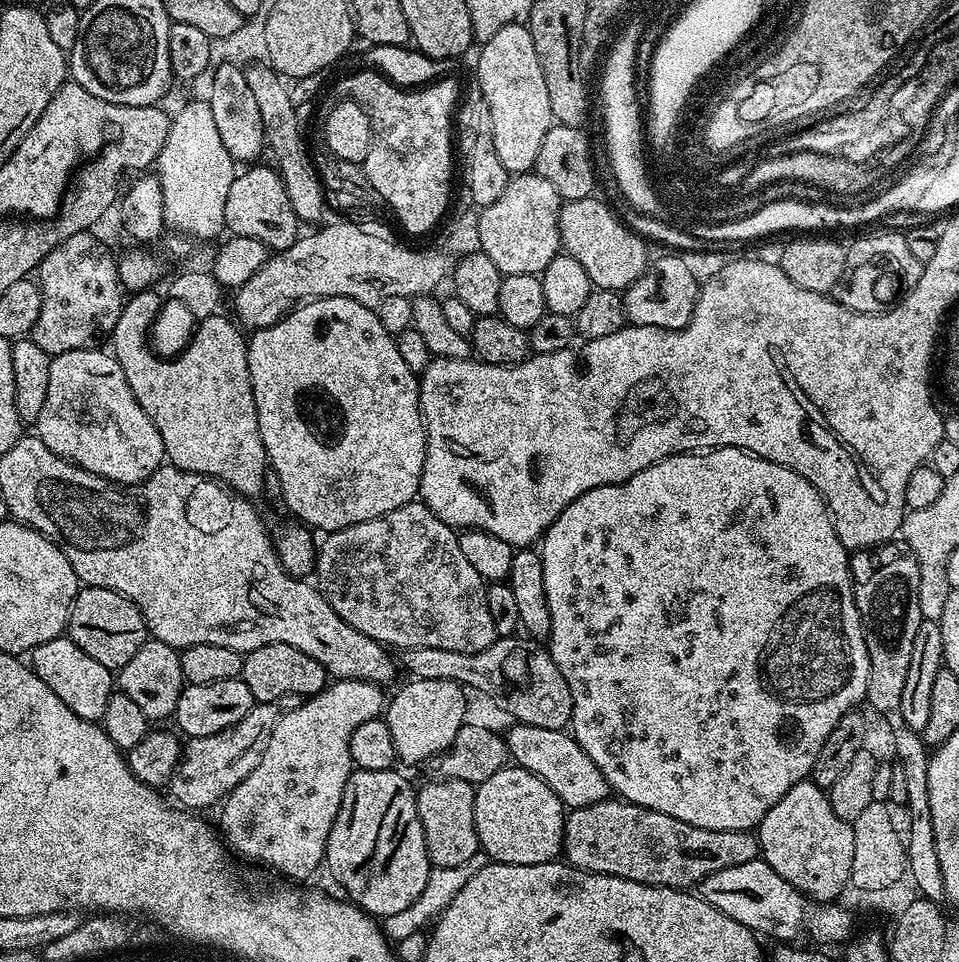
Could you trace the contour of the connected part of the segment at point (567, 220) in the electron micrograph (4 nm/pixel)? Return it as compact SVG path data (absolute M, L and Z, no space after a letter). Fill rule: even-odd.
M595 195L581 200L561 203L558 230L563 251L582 262L582 270L590 274L590 282L596 288L623 290L644 273L650 263L649 245L641 236L635 236Z

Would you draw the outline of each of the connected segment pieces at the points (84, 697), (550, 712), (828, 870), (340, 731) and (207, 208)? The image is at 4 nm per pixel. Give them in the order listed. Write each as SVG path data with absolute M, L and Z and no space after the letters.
M65 634L54 638L50 642L42 642L30 653L30 667L33 672L78 714L78 718L91 720L93 722L103 721L106 714L106 702L110 702L114 691L113 669L102 666L102 662L97 662L72 641L72 637Z
M520 634L501 636L486 646L486 650L474 654L434 650L434 646L426 646L407 649L403 656L402 668L409 672L409 677L417 680L454 680L469 689L481 688L502 711L512 712L513 721L542 726L542 730L564 730L571 725L570 686L566 686L566 678L562 678L562 670L558 670L547 647L531 638Z
M811 779L803 780L794 785L770 810L761 818L758 825L758 839L760 842L759 855L776 871L790 886L794 886L803 896L812 902L832 902L844 892L844 887L849 887L854 866L854 830L851 823L838 814L828 801L828 793Z
M333 679L318 695L307 697L294 710L280 718L278 726L274 726L274 734L270 734L262 750L262 762L258 762L258 766L254 766L254 770L250 770L250 774L246 774L246 778L234 786L234 790L224 797L218 808L219 831L227 847L237 857L240 855L248 860L257 860L289 876L292 882L300 882L296 880L314 875L316 867L325 863L324 851L330 830L334 826L334 818L338 818L338 806L342 806L342 794L346 790L348 775L354 771L350 758L350 734L354 734L362 722L377 719L385 711L384 692L381 685L365 680Z
M207 99L192 100L174 112L170 134L162 146L159 160L154 165L154 175L160 179L162 186L164 223L173 233L183 234L197 241L198 239L215 241L225 231L226 194L230 194L230 182L234 182L237 174L237 161L233 160L226 146L222 146L218 125L214 122L214 114L210 110Z

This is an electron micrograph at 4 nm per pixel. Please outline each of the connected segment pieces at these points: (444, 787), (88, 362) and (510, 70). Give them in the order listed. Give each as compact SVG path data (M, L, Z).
M436 778L433 784L422 787L416 793L418 818L422 818L422 830L426 834L428 858L435 867L462 866L474 854L481 851L480 839L474 822L474 798L476 790L473 785L461 780Z
M99 347L83 348L52 357L46 402L42 414L38 414L34 432L46 446L50 446L50 450L54 450L54 454L66 458L71 464L115 484L141 484L165 463L162 434L158 434L158 426L150 422L150 414L138 406L138 398L134 398L134 390L130 390L130 382L126 382L126 374L122 374L122 366L118 366L115 356L111 351L100 351Z
M523 23L507 24L502 26L502 30L498 30L498 34L494 34L494 38L483 41L481 48L484 49L476 60L474 80L482 86L482 94L490 106L490 122L494 122L494 150L498 150L498 158L509 174L531 172L536 166L542 138L546 138L554 123L550 110L550 94L546 94L546 78L542 78L542 66L534 51L534 38L530 38Z

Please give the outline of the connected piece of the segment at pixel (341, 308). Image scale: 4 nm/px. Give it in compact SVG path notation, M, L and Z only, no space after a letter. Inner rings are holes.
M323 296L321 300L310 300L293 307L278 322L255 329L247 337L248 369L258 414L258 430L262 434L271 471L276 473L280 483L279 495L284 495L284 504L297 516L293 516L297 521L312 530L321 528L324 534L354 526L354 522L366 522L382 514L390 514L390 510L398 510L398 506L417 499L420 490L426 443L424 417L420 414L420 382L417 373L412 372L410 366L406 366L402 354L398 354L396 336L388 333L387 326L372 312L375 311L369 305L357 300Z

